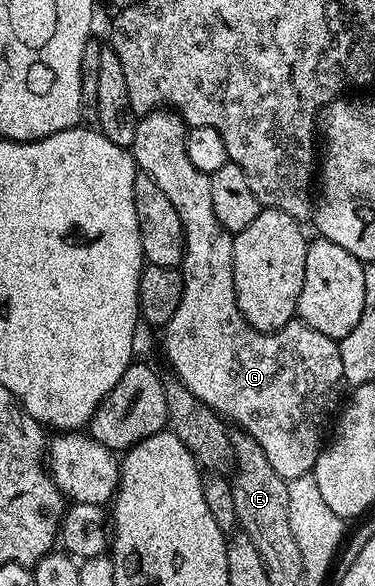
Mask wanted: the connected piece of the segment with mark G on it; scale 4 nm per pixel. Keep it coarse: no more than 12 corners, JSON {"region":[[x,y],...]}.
{"region":[[170,110],[129,149],[183,227],[174,379],[254,438],[314,469],[344,383],[338,343],[245,322],[233,233]]}

